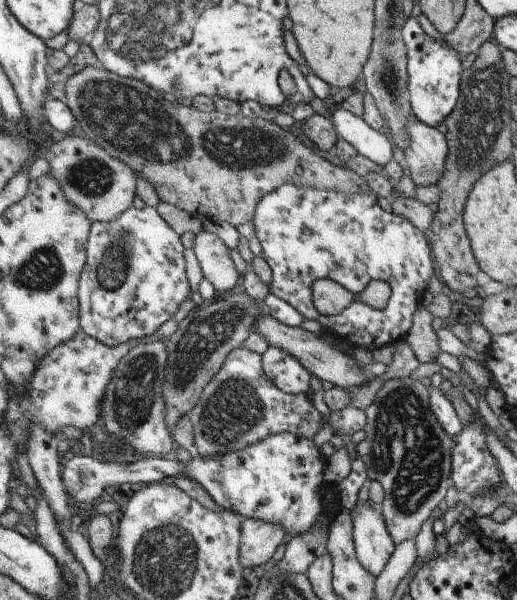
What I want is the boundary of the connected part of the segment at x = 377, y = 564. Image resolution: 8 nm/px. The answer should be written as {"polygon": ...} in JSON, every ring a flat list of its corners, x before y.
{"polygon":[[366,501,363,507,357,507,357,512,352,518,354,520,354,539,359,562,374,577,378,577,384,573,397,544,389,532,381,507,374,505,373,508,370,508,368,504,373,506,370,501]]}

